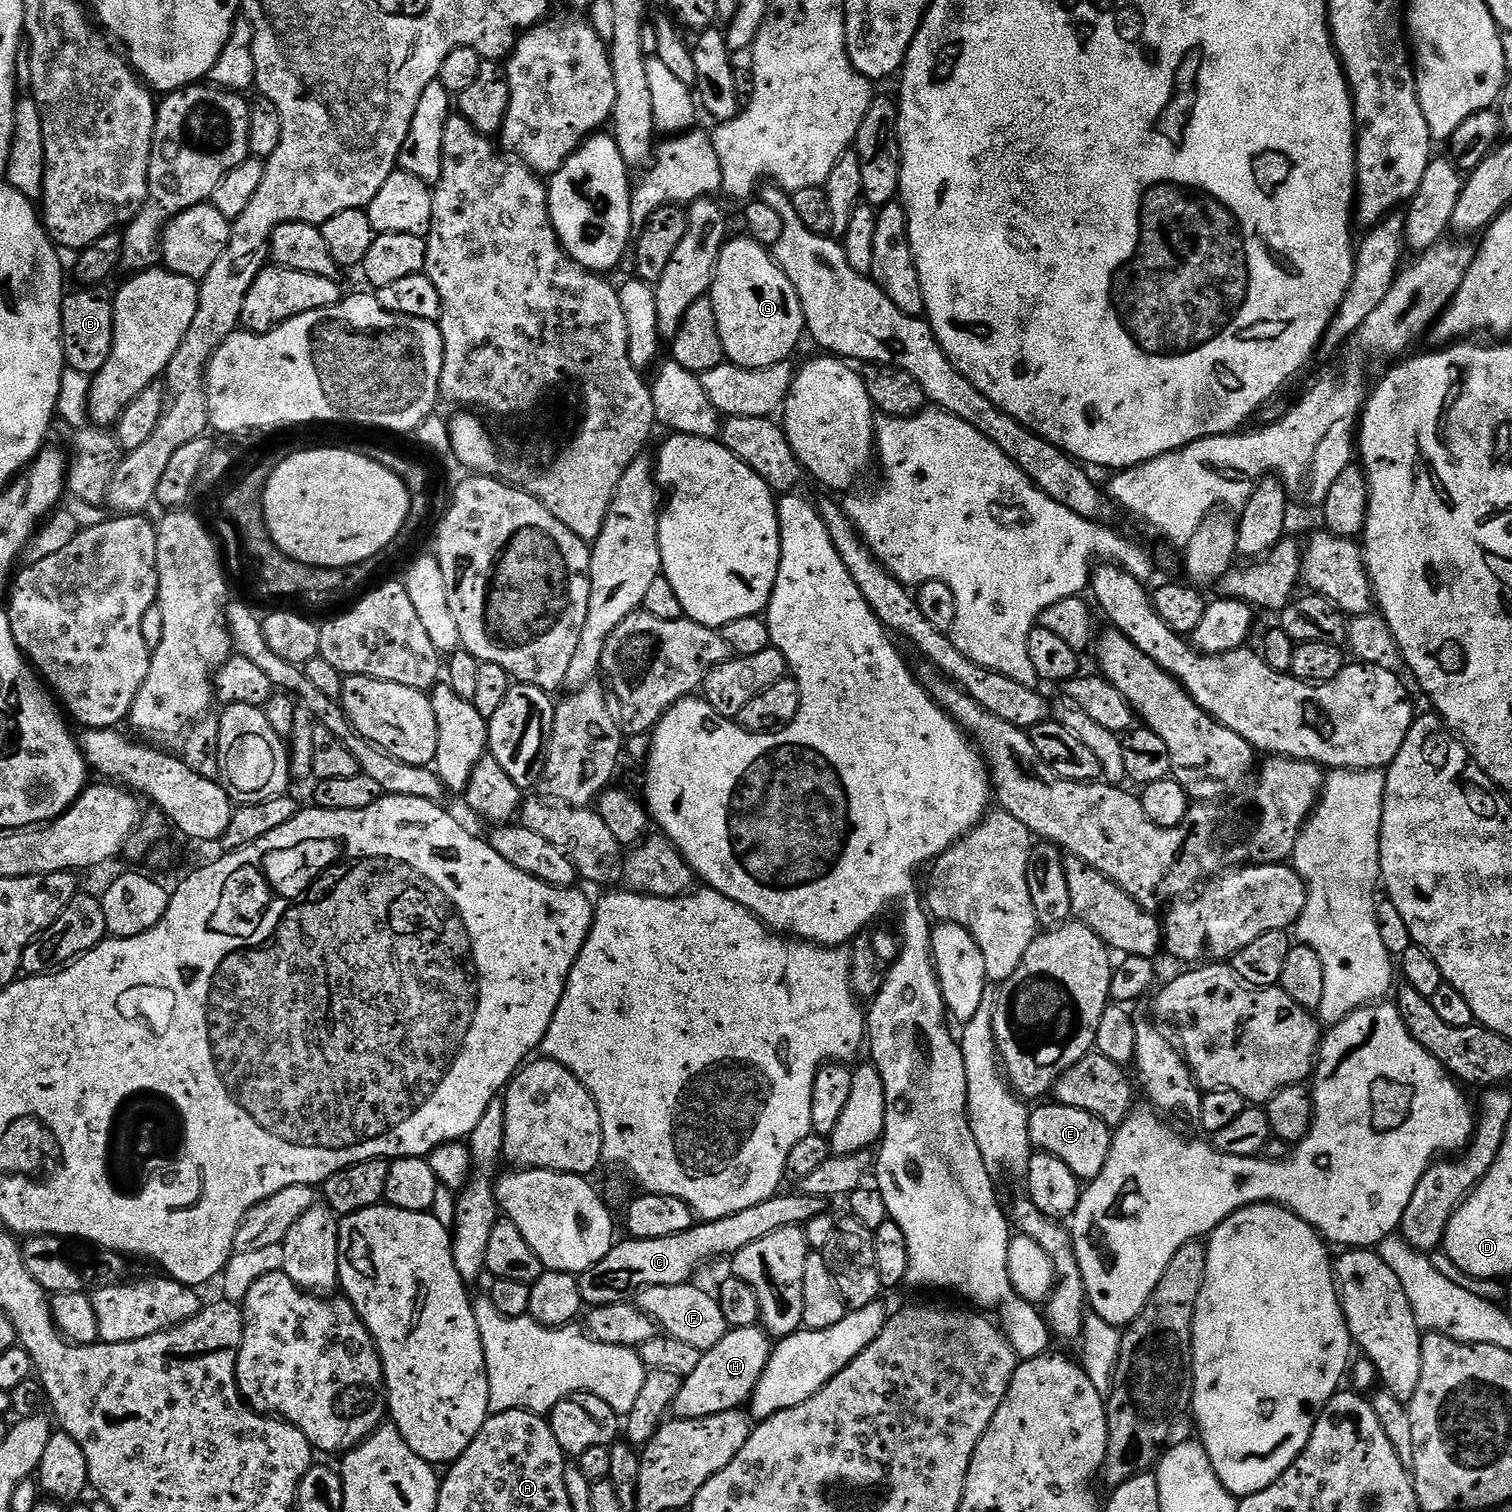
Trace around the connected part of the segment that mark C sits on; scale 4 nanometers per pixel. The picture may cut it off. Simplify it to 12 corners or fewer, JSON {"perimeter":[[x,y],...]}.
{"perimeter":[[781,1191],[682,1234],[613,1243],[578,1279],[585,1305],[687,1284],[774,1230],[829,1211]]}

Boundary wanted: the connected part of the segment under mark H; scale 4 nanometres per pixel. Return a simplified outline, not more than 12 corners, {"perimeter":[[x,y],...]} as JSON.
{"perimeter":[[763,1327],[729,1330],[681,1379],[675,1419],[743,1409],[770,1362]]}

